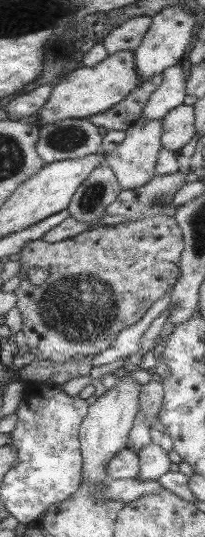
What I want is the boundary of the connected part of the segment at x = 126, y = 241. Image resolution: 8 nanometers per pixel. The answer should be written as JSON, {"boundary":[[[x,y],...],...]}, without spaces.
{"boundary":[[[157,216],[156,218],[141,218],[136,222],[124,221],[116,226],[101,226],[91,231],[83,231],[77,236],[68,238],[59,242],[47,242],[43,239],[31,240],[29,244],[21,250],[19,261],[23,263],[21,268],[22,275],[26,278],[31,268],[43,268],[49,272],[49,277],[43,284],[34,286],[31,282],[25,282],[16,292],[19,296],[18,308],[22,312],[23,332],[28,338],[29,352],[32,352],[35,358],[51,360],[55,363],[65,363],[73,359],[81,359],[87,355],[96,356],[99,353],[111,348],[115,338],[119,336],[120,330],[127,329],[128,326],[139,322],[161,297],[165,296],[173,286],[176,285],[180,276],[181,253],[184,252],[184,232],[173,216]]]}

